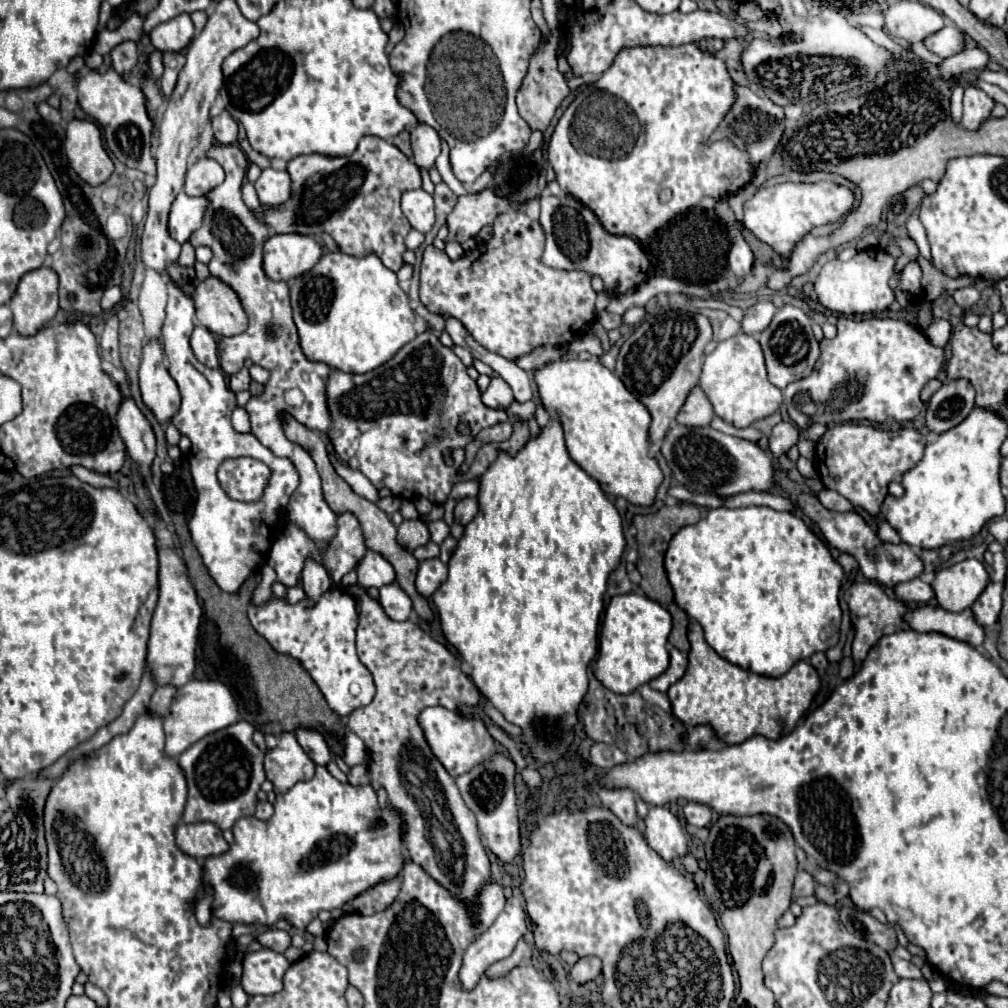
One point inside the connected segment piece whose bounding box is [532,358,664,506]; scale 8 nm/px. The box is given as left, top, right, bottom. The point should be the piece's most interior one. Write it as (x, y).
(606, 429)

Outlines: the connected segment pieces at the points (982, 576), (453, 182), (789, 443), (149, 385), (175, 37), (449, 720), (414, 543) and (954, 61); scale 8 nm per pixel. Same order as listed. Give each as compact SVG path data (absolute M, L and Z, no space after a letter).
M968 558L950 568L936 572L932 580L932 590L936 602L950 612L962 612L974 604L980 592L988 584L988 572L982 562Z
M441 139L441 154L435 162L435 166L439 171L443 182L445 182L448 187L459 197L466 195L468 192L465 187L460 183L460 181L454 176L450 161L449 161L449 151L448 144Z
M792 422L776 424L770 434L770 454L776 458L776 456L788 452L792 446L796 446L798 436L800 436L800 432Z
M150 338L142 348L140 390L144 404L160 422L168 422L168 416L180 406L178 386L166 370L164 352L156 338Z
M180 14L168 22L158 24L150 32L150 40L160 52L180 52L190 44L190 40L194 38L194 32L196 30L190 16Z
M440 706L424 708L418 714L418 724L424 730L424 738L430 746L430 750L432 750L432 754L442 762L446 772L454 778L470 772L474 766L486 762L496 752L496 744L494 744L492 736L486 732L482 722L462 718L460 714L456 714L452 710L446 710L446 708L440 708Z
M404 520L398 528L398 544L406 550L416 550L430 540L428 528L422 520Z
M966 48L962 50L960 54L944 60L942 66L934 66L934 64L924 64L924 68L928 70L930 76L936 76L936 78L952 78L952 76L958 76L962 72L968 72L968 70L980 70L980 68L986 68L986 64L990 62L990 56L988 52L984 52L982 48Z

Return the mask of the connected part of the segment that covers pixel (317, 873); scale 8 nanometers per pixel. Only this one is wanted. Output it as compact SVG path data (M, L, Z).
M316 766L316 774L312 780L308 782L300 782L296 784L294 788L290 788L286 794L278 796L276 798L276 804L274 804L274 816L270 820L258 820L254 816L250 818L240 818L234 826L232 826L232 832L234 832L234 844L230 846L228 852L224 852L222 856L210 856L204 860L204 872L202 872L202 884L204 888L210 886L212 892L214 892L214 898L212 898L212 916L220 918L220 920L226 920L226 922L232 922L232 924L248 924L248 926L274 926L278 920L286 920L292 928L296 930L306 930L306 926L310 924L310 920L314 920L318 916L320 910L334 910L334 908L342 908L346 902L354 900L356 896L360 896L362 892L370 890L372 886L380 884L380 882L386 882L386 880L392 880L396 876L400 876L402 868L404 868L404 854L402 854L402 838L404 838L404 832L402 832L402 816L398 810L394 810L392 806L386 806L386 808L380 808L378 806L378 800L376 800L376 790L368 784L368 786L350 786L350 784L342 784L338 782L336 778L330 776L330 772L324 768L324 766Z

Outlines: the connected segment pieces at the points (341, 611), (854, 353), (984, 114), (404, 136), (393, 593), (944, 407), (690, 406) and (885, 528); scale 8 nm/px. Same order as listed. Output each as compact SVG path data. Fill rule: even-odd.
M330 588L328 592L324 592L316 606L306 606L304 600L292 606L276 598L266 606L250 604L248 618L254 630L262 634L276 652L290 654L292 658L302 662L302 666L320 686L328 706L338 716L348 716L356 708L372 702L376 688L372 684L370 672L358 660L354 644L354 630L358 624L358 612L354 616L354 596L346 594L340 588Z
M838 318L838 334L832 340L820 340L820 358L810 376L796 380L784 390L784 404L788 406L790 420L796 422L802 430L812 424L836 424L848 420L868 420L890 424L892 420L898 424L912 422L924 404L920 404L920 390L928 380L938 378L944 370L944 348L930 344L926 334L918 330L914 324L894 318L868 318L868 320L850 320Z
M968 86L964 92L964 116L962 126L968 130L976 130L986 118L990 118L990 110L994 100L976 86Z
M404 130L404 132L400 132L396 138L394 138L394 146L402 152L402 154L406 154L410 160L412 160L412 150L410 150L410 134Z
M388 584L388 588L380 590L380 604L392 620L406 620L412 612L410 598L396 584Z
M952 380L950 384L944 384L928 402L926 410L926 426L942 434L960 420L968 416L968 412L974 408L974 388L968 380Z
M694 386L690 390L690 394L686 396L686 402L680 408L676 420L680 424L688 424L688 426L708 426L712 416L714 416L714 408L712 408L710 400L706 398L706 394L702 392L700 386Z
M880 520L880 522L878 522L878 536L880 536L884 542L892 542L892 544L902 542L900 536L896 534L896 530L894 530L886 520Z

